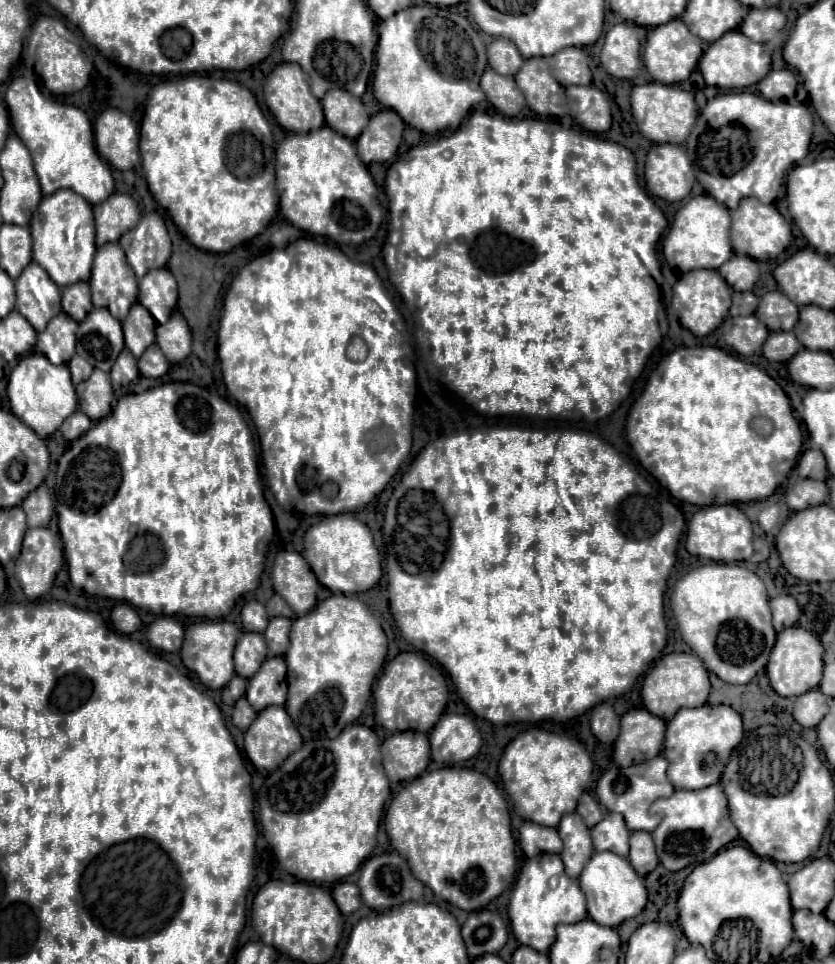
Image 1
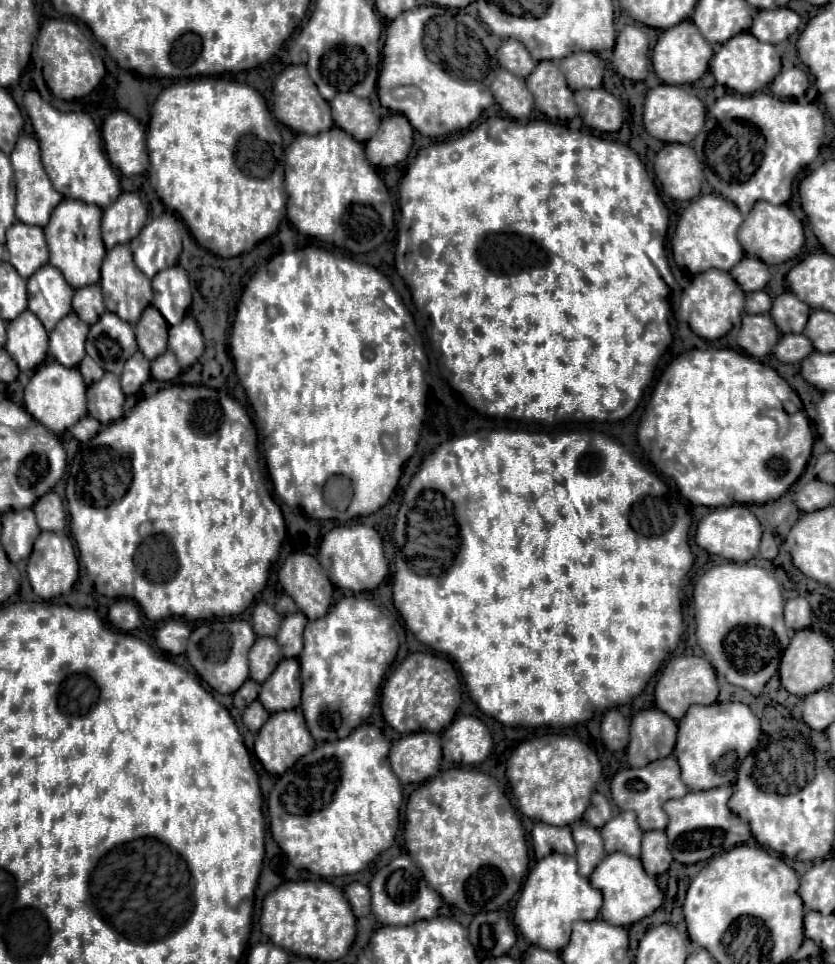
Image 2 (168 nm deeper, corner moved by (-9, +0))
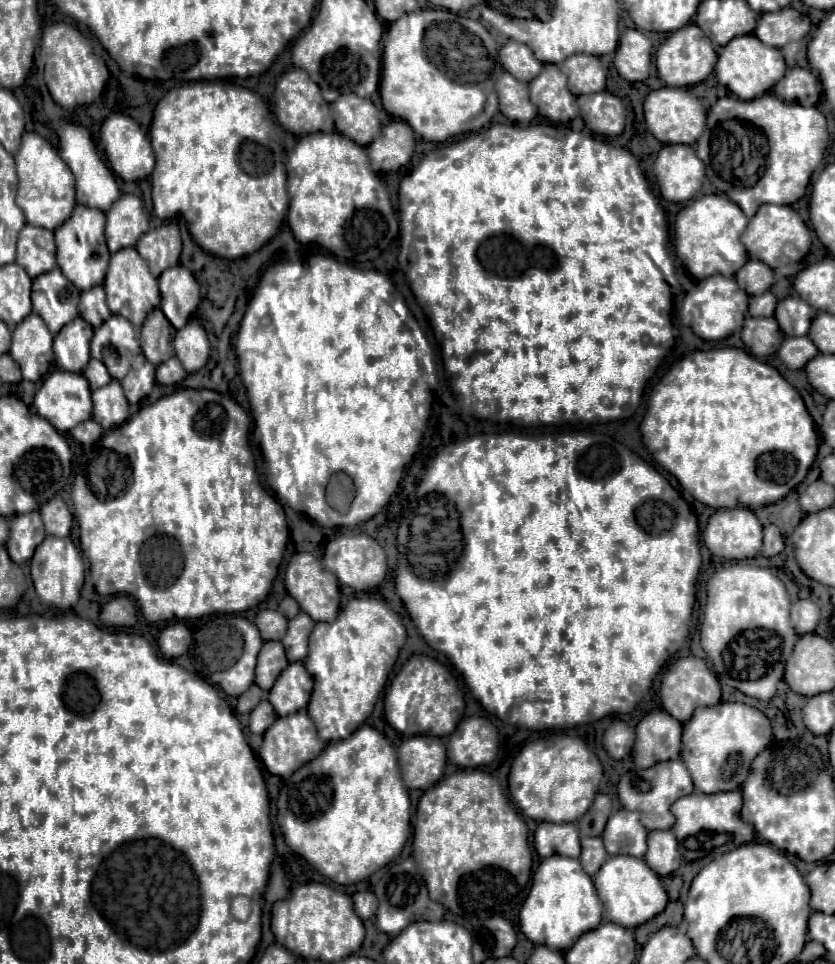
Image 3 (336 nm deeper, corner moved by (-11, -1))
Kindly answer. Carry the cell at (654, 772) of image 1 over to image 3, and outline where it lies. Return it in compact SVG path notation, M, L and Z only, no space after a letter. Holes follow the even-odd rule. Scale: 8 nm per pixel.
M667 760L659 762L647 770L631 770L621 776L617 784L617 794L621 804L627 810L635 810L641 814L641 824L647 830L669 830L675 824L675 816L669 812L669 806L681 798L693 792L691 776L683 764L683 760Z

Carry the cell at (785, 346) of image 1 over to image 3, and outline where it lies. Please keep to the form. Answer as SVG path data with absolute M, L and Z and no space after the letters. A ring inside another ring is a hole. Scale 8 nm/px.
M795 336L795 338L787 338L781 344L777 356L779 356L779 360L787 368L799 370L799 368L803 368L807 364L807 360L811 360L813 356L817 356L817 352L819 350L815 348L815 344L807 336L801 336L801 338Z

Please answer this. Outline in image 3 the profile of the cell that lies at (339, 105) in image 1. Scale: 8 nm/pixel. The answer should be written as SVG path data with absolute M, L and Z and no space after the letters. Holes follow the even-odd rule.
M355 94L339 96L339 100L331 104L331 114L337 130L361 146L371 144L381 132L377 108L369 98L359 98Z

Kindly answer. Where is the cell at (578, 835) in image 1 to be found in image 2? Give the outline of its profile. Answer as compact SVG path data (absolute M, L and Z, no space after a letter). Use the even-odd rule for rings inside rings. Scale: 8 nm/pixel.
M579 821L573 827L573 839L577 843L577 861L579 861L579 871L583 877L589 877L597 863L605 857L603 849L603 839L597 829L587 825L585 821Z

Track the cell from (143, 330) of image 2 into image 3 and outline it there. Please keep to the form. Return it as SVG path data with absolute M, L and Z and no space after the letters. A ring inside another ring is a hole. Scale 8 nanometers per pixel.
M159 308L149 312L141 328L141 348L149 362L161 364L163 360L169 360L171 356L175 356L173 334L175 334L173 326L169 324L169 320L163 316Z

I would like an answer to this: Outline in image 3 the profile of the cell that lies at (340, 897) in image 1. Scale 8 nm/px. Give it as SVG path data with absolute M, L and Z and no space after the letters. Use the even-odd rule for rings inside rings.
M355 892L353 904L355 904L355 912L359 912L361 920L371 918L377 910L377 898L373 892Z

